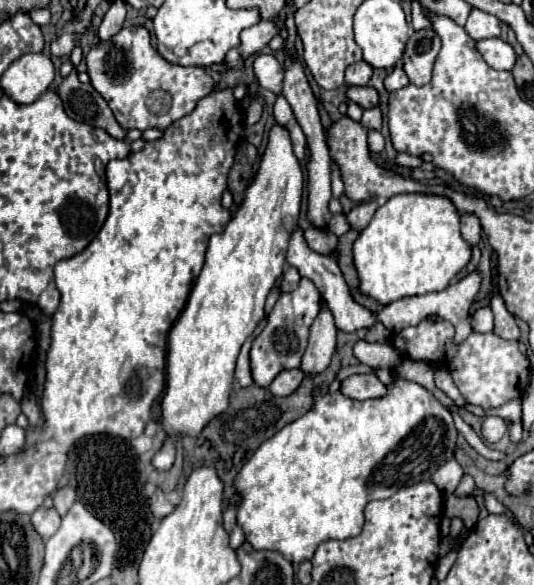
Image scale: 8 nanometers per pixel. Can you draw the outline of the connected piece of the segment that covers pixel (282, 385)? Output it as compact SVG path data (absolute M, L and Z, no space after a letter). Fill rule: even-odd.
M301 369L281 371L281 373L273 379L273 383L269 385L269 391L271 391L273 395L277 395L277 397L287 397L287 395L291 395L291 393L297 391L297 387L301 385L303 377L305 377L305 373L303 373Z

